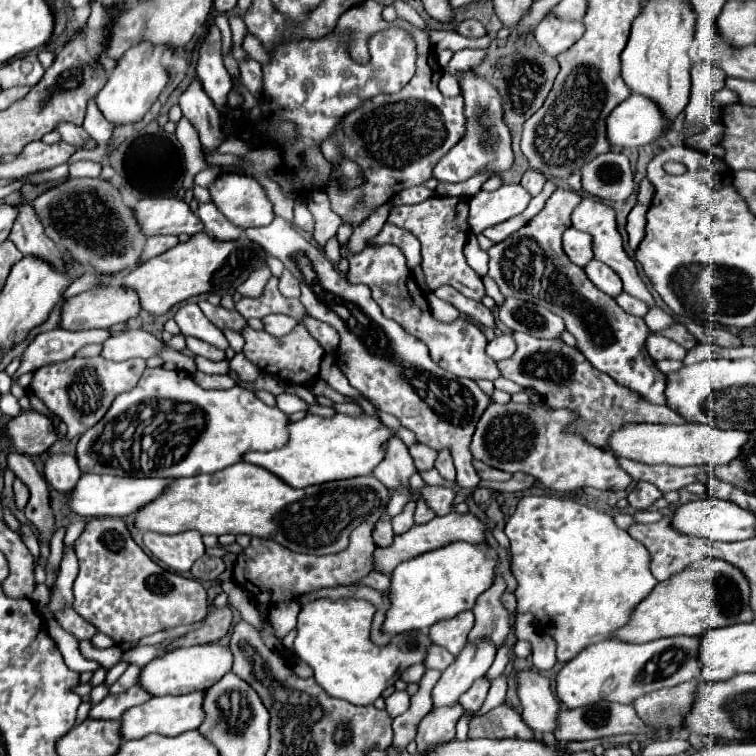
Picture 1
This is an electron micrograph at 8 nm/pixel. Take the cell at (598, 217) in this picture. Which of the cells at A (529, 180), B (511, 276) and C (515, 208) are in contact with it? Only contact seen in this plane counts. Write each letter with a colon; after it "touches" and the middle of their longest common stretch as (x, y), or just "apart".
A: apart
B: touches (574, 210)
C: apart

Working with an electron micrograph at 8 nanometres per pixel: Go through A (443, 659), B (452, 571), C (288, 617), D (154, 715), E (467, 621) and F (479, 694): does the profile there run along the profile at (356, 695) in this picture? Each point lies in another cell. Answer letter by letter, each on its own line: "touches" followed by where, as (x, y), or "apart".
A: touches (425, 652)
B: touches (409, 631)
C: touches (297, 615)
D: apart
E: touches (429, 637)
F: apart

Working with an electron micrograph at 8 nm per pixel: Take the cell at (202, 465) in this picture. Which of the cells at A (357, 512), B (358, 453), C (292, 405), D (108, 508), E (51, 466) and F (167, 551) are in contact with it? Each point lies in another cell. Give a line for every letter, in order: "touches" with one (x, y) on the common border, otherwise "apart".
A: touches (205, 473)
B: touches (271, 449)
C: touches (281, 410)
D: touches (125, 476)
E: touches (77, 465)
F: apart

